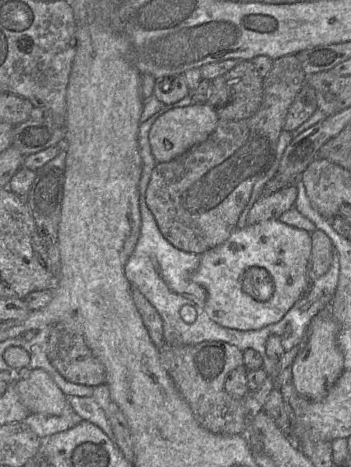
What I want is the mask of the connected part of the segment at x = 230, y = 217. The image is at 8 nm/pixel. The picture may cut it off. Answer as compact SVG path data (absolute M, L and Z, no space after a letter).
M295 55L273 60L271 70L263 78L261 105L252 116L239 121L218 120L214 131L204 142L176 159L154 167L145 191L145 202L161 234L175 248L201 255L229 238L250 199L254 184L258 180L267 183L277 173L280 162L276 158L278 138L288 109L305 85L307 76Z

